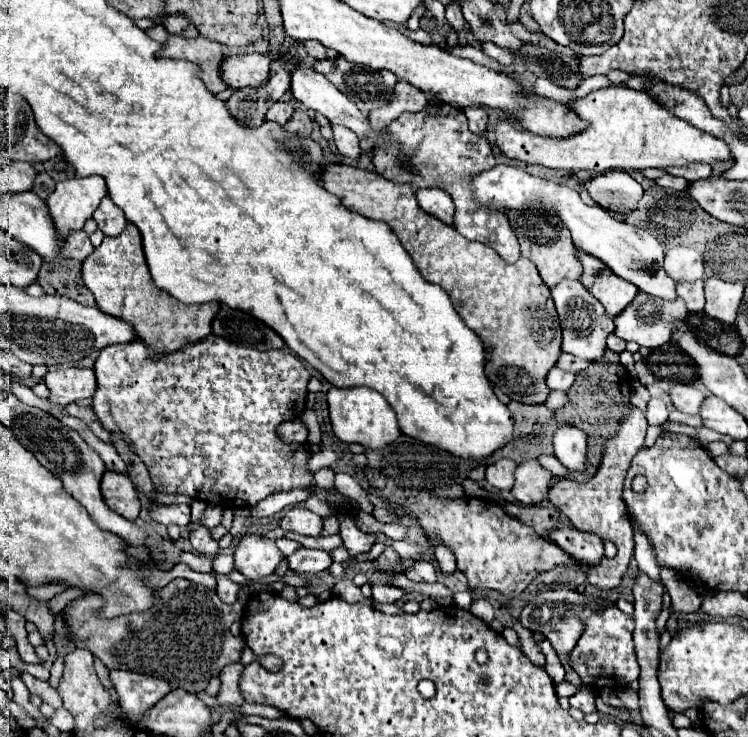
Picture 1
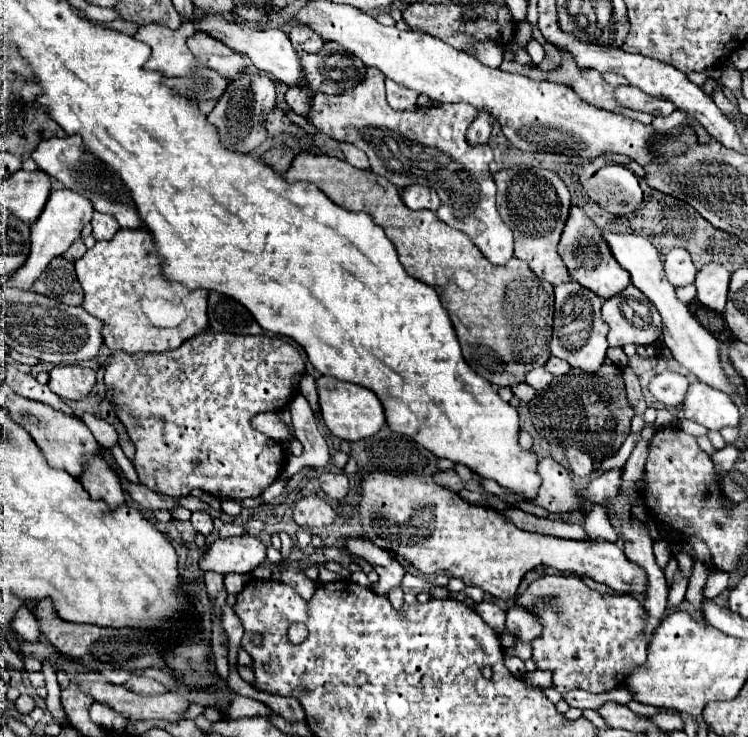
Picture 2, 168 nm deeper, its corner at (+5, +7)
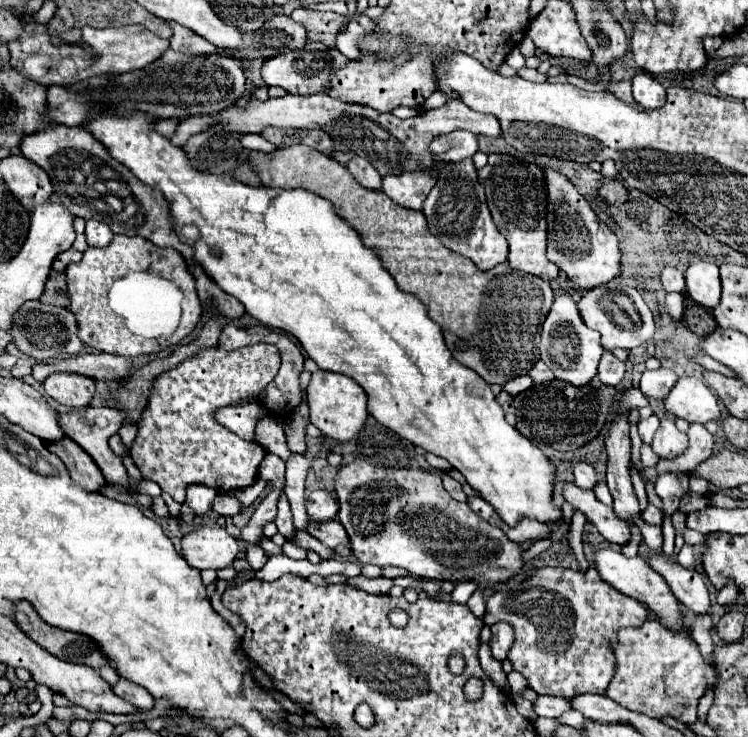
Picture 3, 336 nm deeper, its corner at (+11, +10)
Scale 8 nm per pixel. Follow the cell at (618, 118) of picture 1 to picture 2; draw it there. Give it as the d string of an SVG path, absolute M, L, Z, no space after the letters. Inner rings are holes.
M617 85L613 91L613 97L621 107L627 107L633 111L645 111L645 113L663 115L663 117L673 113L671 101L663 101L663 99L645 95L641 89L635 89L631 85Z

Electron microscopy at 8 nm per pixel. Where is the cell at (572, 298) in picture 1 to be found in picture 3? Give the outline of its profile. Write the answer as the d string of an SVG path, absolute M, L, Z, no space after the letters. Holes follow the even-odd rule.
M557 294L553 308L543 324L541 332L541 360L553 370L557 380L563 380L571 386L585 386L589 384L597 374L597 364L603 354L603 346L599 342L599 334L591 328L587 328L581 322L581 316L577 314L577 306L571 294Z

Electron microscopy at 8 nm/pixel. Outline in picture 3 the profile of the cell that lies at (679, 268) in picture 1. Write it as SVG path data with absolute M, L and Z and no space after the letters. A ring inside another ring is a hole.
M679 268L661 270L661 286L665 292L685 292L685 278Z

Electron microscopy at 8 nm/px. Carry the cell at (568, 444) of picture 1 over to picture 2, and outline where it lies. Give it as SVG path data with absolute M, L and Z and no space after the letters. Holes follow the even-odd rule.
M567 445L565 447L565 457L567 457L567 463L571 465L571 471L577 477L589 477L589 473L593 471L593 459L585 451L581 451L573 445Z

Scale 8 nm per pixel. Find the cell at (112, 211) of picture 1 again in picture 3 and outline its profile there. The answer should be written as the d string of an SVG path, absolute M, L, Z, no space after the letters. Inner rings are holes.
M87 220L85 238L87 238L87 244L89 246L93 246L93 248L105 248L113 240L113 232L103 222Z

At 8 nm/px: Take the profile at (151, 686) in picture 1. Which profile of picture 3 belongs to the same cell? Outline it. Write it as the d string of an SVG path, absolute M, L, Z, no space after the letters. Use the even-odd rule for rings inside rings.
M119 680L113 688L111 688L119 698L127 700L129 704L133 704L139 712L151 712L153 710L153 696L143 688L143 686L137 686L129 680Z

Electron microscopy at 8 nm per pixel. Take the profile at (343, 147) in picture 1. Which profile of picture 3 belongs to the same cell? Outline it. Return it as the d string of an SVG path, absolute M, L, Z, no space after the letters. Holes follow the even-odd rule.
M355 156L355 158L349 162L347 170L355 176L357 182L361 182L361 186L365 186L365 188L369 188L369 190L381 190L381 180L383 180L383 178L379 176L379 172L377 172L365 158Z

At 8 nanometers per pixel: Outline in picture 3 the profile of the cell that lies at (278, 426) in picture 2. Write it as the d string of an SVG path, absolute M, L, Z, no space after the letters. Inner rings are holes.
M253 402L249 406L225 406L213 414L213 418L221 426L225 426L227 430L231 430L233 434L237 434L243 440L253 440L255 424L263 416L267 416L267 412L257 402Z

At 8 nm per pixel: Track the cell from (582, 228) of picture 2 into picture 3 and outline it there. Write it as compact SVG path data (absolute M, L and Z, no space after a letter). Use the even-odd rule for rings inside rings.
M543 168L543 174L547 182L547 258L583 290L617 278L621 274L617 236L597 218L589 202L563 174L551 168Z

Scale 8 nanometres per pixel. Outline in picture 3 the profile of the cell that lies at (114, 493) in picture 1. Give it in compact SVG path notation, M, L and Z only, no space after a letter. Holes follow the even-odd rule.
M65 436L57 442L49 442L47 448L65 462L71 478L83 490L97 492L101 486L105 486L105 478L103 478L99 466L95 464L95 460L81 446L77 446L77 442L73 442L71 438Z

